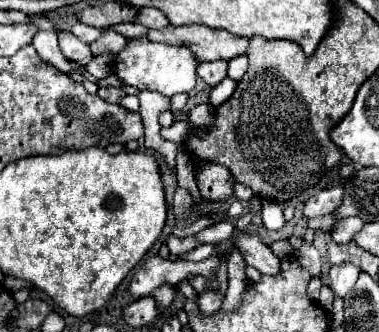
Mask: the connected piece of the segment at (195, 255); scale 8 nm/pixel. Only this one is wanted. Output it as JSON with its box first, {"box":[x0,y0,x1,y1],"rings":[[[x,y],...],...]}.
{"box":[179,244,215,262],"rings":[[[213,244],[201,245],[194,250],[182,254],[179,256],[180,260],[190,260],[194,262],[205,260],[210,256],[213,256],[215,251],[215,246]]]}

